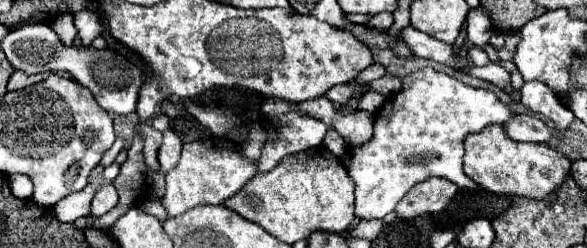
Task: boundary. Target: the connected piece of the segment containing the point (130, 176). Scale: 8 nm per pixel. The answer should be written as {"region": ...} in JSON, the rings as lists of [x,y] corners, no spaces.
{"region":[[[136,136],[132,146],[130,146],[130,150],[128,150],[128,158],[122,164],[122,170],[120,170],[118,178],[112,182],[114,188],[118,190],[118,196],[120,196],[118,204],[108,214],[96,217],[95,220],[92,215],[89,215],[87,217],[88,223],[95,226],[96,229],[104,230],[104,232],[110,230],[114,222],[122,214],[126,214],[126,210],[140,196],[144,180],[146,180],[146,174],[148,174],[148,168],[146,168],[144,158],[142,158],[142,140],[140,140],[140,136]]]}

